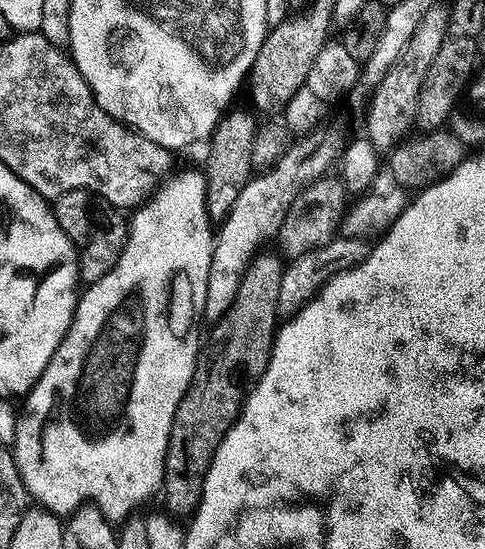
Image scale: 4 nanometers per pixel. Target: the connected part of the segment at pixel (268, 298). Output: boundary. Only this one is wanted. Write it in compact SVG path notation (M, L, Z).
M262 252L254 257L237 289L236 298L225 311L219 321L214 322L211 338L206 338L205 344L199 350L199 362L195 365L193 379L177 407L177 415L173 415L173 427L169 431L169 447L163 468L162 496L167 496L168 514L176 518L190 518L199 505L203 494L205 475L213 455L217 451L224 435L235 424L239 413L243 410L245 402L245 385L243 389L243 369L251 379L258 379L267 370L271 358L271 351L275 348L275 335L277 332L277 299L280 296L281 279L285 268L284 262L274 252Z

